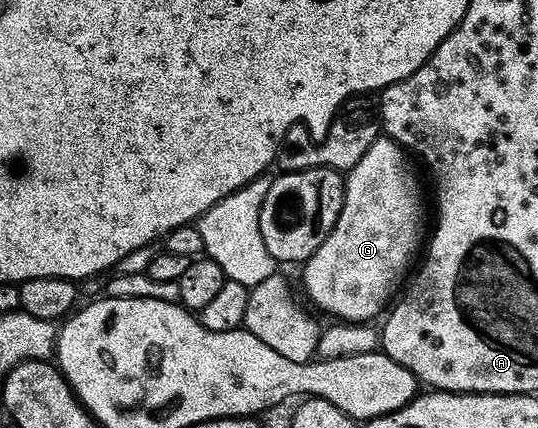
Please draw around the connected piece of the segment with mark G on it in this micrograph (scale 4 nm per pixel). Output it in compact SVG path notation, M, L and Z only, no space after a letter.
M378 138L367 154L359 158L355 167L348 169L345 176L345 201L339 218L319 250L315 250L311 259L304 261L305 273L301 276L305 292L313 299L314 306L322 308L329 316L335 316L331 318L360 324L372 321L372 316L380 317L390 303L389 295L398 291L397 283L401 279L404 281L410 271L409 263L421 240L421 188L417 185L416 174L409 169L408 159L410 157L406 149L400 144L388 138Z

